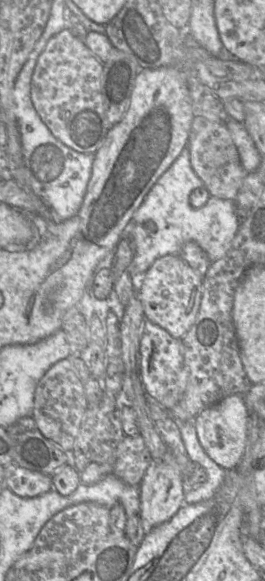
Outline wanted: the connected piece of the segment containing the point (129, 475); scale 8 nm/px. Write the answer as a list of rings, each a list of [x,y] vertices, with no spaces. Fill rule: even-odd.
[[[142,435],[125,436],[117,446],[113,474],[129,485],[139,485],[152,461]]]

